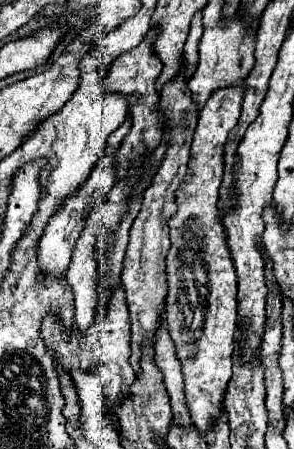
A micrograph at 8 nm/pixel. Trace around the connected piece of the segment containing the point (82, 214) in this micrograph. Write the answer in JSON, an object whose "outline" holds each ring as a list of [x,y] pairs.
{"outline":[[[123,122],[121,128],[117,128],[113,132],[113,136],[109,138],[109,146],[105,148],[103,156],[99,158],[99,162],[95,164],[93,172],[89,174],[87,182],[71,196],[65,200],[63,208],[49,220],[47,228],[45,228],[45,234],[41,236],[41,242],[39,242],[39,266],[43,270],[45,276],[63,276],[69,262],[71,262],[71,256],[73,256],[73,250],[75,250],[75,242],[85,226],[85,220],[89,218],[89,214],[93,212],[93,208],[97,208],[101,202],[105,202],[109,190],[113,188],[115,184],[115,172],[113,172],[113,154],[117,150],[117,146],[121,144],[121,140],[125,138],[125,134],[129,132],[129,122]]]}

